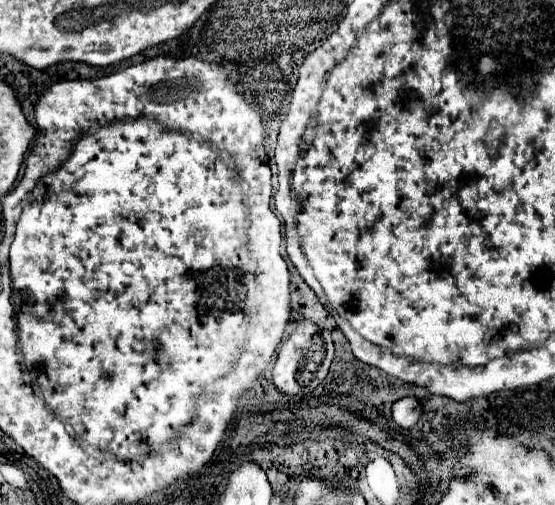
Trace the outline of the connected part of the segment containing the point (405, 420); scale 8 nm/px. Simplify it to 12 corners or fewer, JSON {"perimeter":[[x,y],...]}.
{"perimeter":[[403,397],[393,403],[393,421],[411,429],[423,407],[417,397]]}

